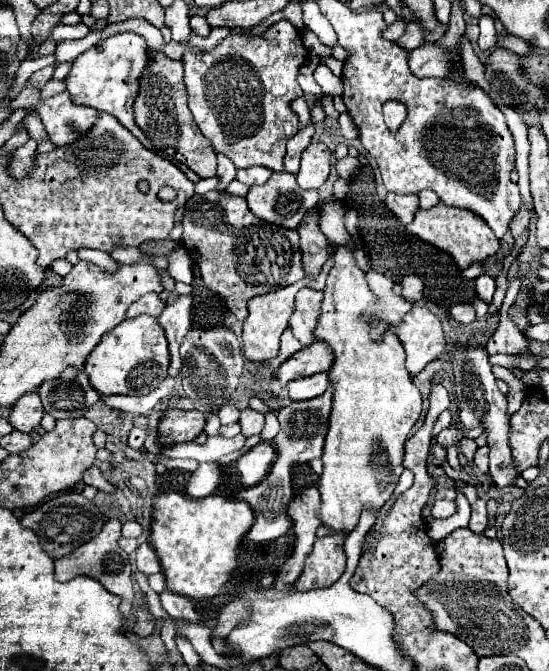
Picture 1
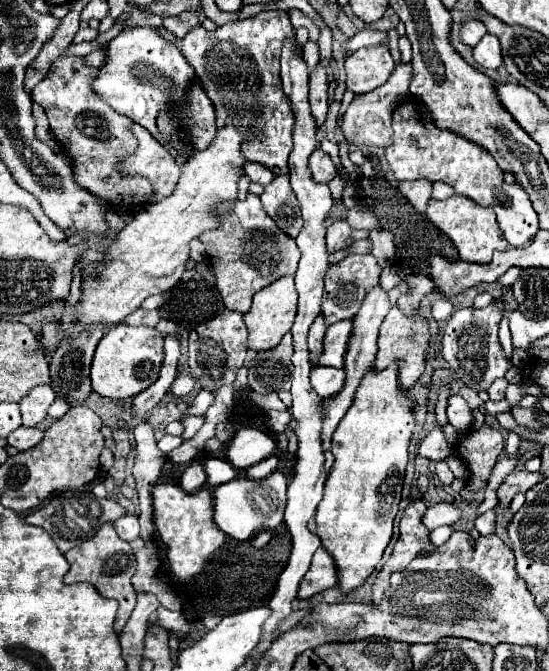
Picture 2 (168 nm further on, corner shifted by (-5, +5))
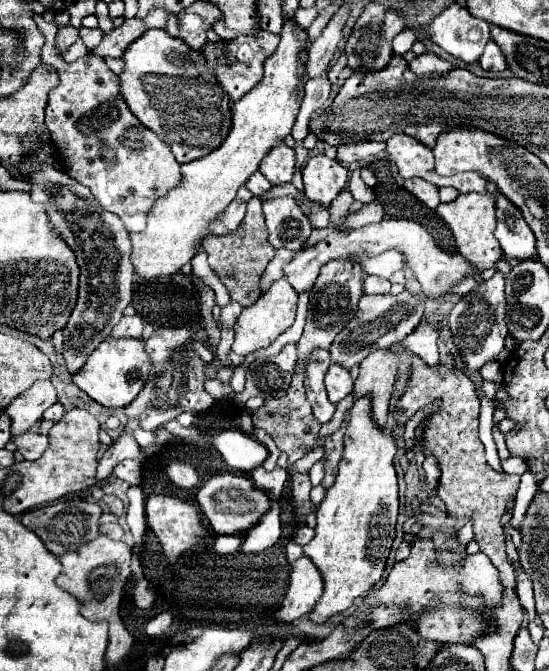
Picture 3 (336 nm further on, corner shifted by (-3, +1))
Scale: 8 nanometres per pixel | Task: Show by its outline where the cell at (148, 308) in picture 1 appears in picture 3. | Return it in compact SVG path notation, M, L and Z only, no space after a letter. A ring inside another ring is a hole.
M139 315L135 317L121 317L121 321L113 327L113 337L133 337L133 339L141 339L143 333L143 319Z

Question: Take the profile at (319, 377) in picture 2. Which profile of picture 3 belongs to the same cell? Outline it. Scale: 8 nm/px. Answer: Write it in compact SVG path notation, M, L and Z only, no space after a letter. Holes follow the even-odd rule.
M333 363L325 375L325 387L331 403L339 403L343 397L347 397L353 391L353 379L349 369Z

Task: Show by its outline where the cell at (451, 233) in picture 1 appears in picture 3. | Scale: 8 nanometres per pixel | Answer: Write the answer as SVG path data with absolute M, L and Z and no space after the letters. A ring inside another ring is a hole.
M467 193L459 195L451 203L441 203L437 207L439 217L449 225L455 235L459 253L473 265L483 269L491 269L497 259L503 257L499 241L495 239L495 197L491 193Z

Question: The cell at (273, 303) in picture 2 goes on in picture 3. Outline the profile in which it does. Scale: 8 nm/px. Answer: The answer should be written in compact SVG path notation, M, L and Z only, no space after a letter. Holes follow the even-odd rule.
M279 279L271 285L271 289L261 295L251 307L245 307L235 323L235 343L233 351L237 355L247 357L249 353L255 353L257 349L269 347L281 333L285 333L293 321L295 321L295 311L297 311L297 293L293 287L287 283L287 279Z

